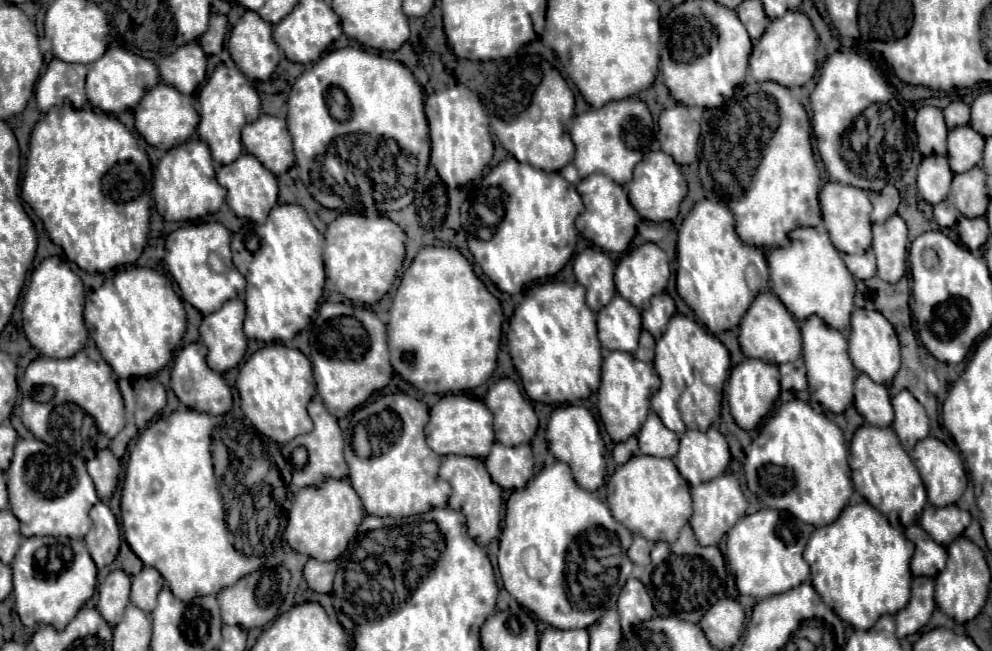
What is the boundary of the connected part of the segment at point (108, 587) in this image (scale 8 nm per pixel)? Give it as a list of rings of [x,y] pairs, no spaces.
[[[114,570],[106,576],[104,584],[98,590],[98,610],[102,614],[102,618],[110,624],[116,626],[116,622],[120,622],[126,604],[130,602],[130,576],[124,574],[122,570]]]

